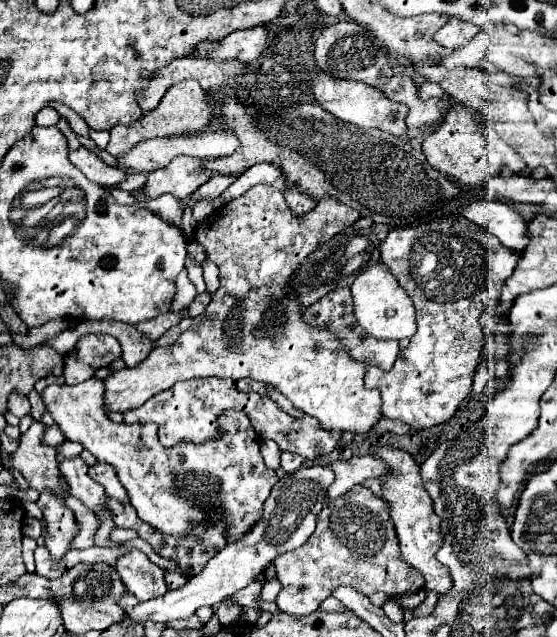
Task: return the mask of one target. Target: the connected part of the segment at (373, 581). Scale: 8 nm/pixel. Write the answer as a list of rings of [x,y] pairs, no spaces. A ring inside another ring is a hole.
[[[365,486],[353,488],[353,492],[347,492],[339,500],[327,498],[321,514],[317,516],[317,528],[315,528],[313,536],[301,548],[277,556],[277,560],[273,560],[273,564],[275,564],[277,580],[283,586],[275,602],[277,602],[281,612],[295,614],[295,616],[313,614],[317,610],[317,606],[337,586],[353,586],[355,590],[359,590],[365,596],[371,596],[375,592],[383,592],[389,598],[399,598],[407,592],[423,590],[423,584],[425,584],[425,580],[421,580],[421,574],[415,568],[409,568],[409,564],[405,564],[401,560],[397,534],[395,534],[393,520],[389,514],[389,504],[385,500],[377,498]]]

